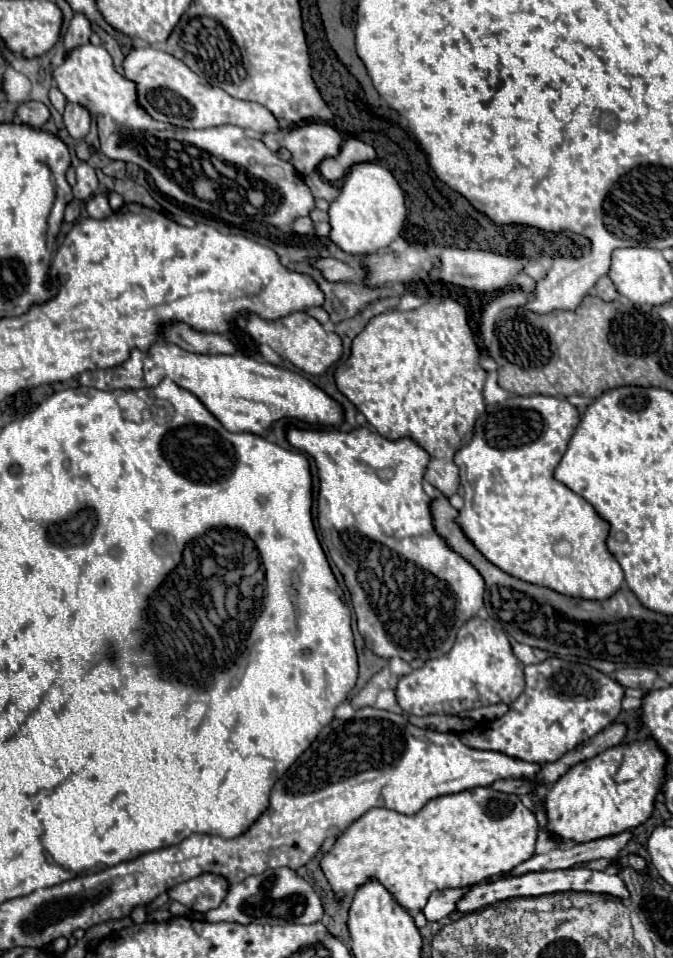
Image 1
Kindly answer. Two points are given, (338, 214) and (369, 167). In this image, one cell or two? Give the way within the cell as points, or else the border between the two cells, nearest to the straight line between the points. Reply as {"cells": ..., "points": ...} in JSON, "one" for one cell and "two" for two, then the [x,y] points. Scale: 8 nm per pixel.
{"cells":"one","points":[[351,190]]}

